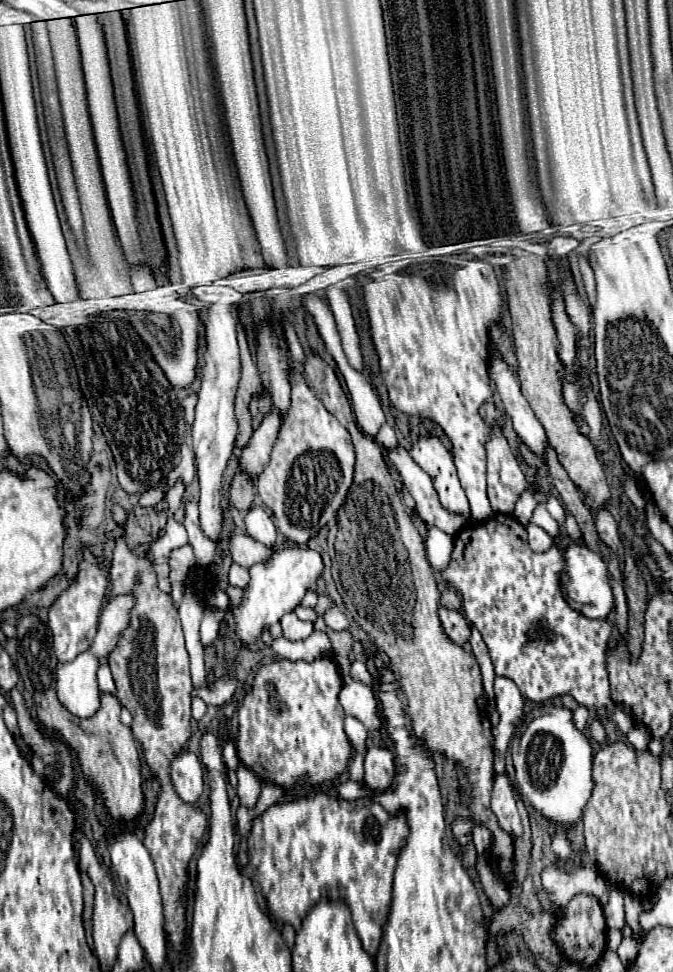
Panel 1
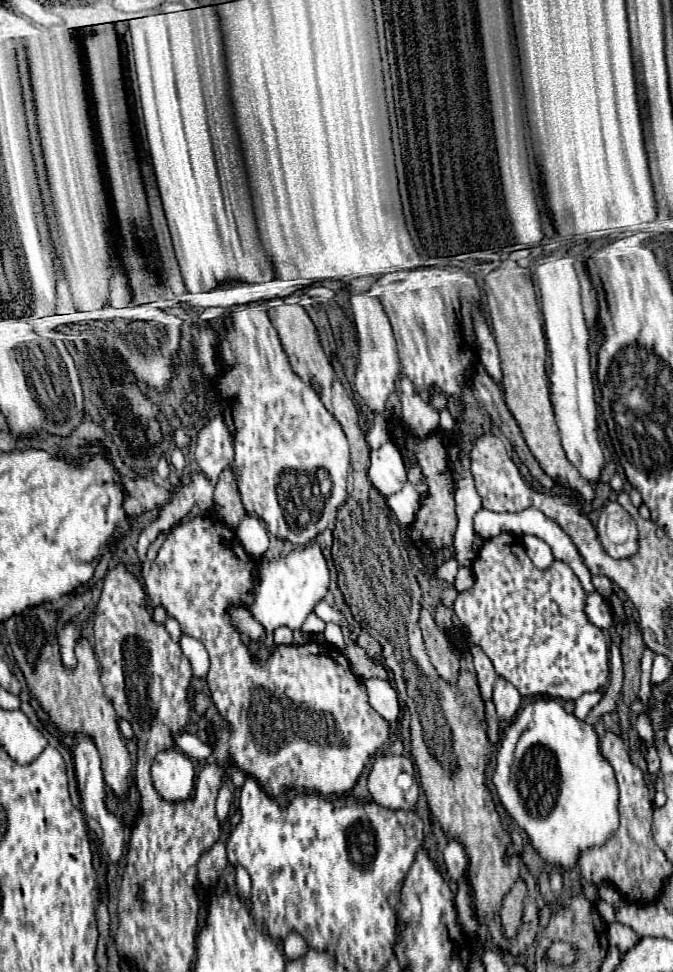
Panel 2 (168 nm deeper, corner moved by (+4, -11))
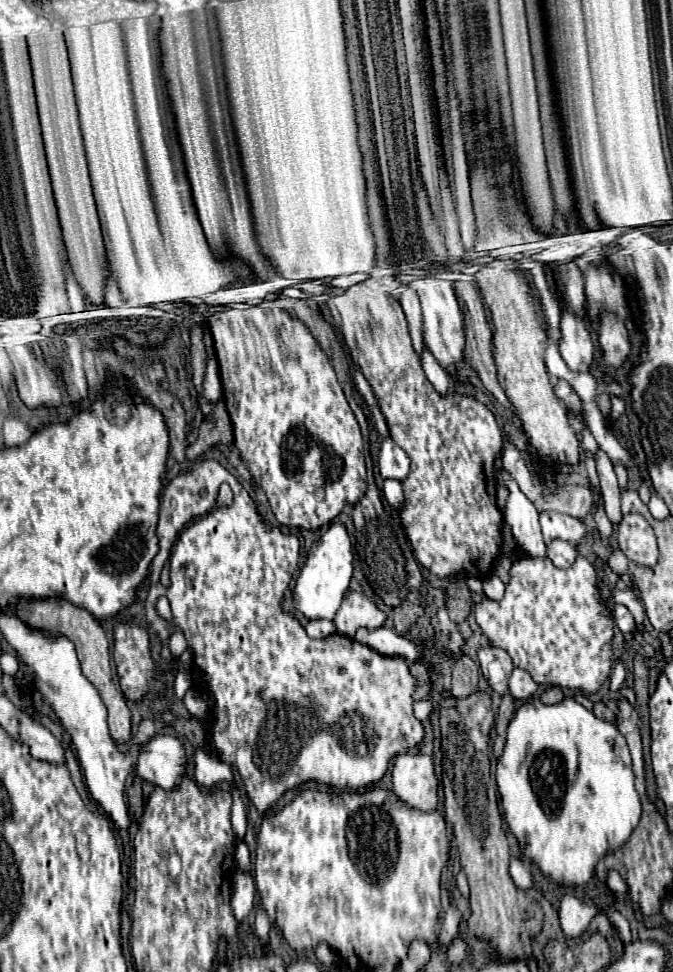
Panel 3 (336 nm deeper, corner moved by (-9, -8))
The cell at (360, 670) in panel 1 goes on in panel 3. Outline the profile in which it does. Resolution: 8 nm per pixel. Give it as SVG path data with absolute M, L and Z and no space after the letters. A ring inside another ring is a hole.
M424 698L424 700L420 700L420 702L414 702L414 716L416 716L418 720L424 722L430 712L432 712L432 708L430 708L430 700L428 700L428 698Z

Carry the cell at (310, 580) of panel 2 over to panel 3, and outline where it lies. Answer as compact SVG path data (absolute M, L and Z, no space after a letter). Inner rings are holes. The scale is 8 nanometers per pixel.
M334 522L328 532L310 548L306 564L302 564L296 584L294 584L294 612L306 620L332 620L340 608L344 594L352 578L352 544L346 528L340 522Z

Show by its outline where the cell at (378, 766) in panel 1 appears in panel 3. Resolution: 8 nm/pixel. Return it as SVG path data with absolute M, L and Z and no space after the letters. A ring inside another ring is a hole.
M398 754L392 768L392 792L410 808L432 812L438 804L438 780L426 754Z

